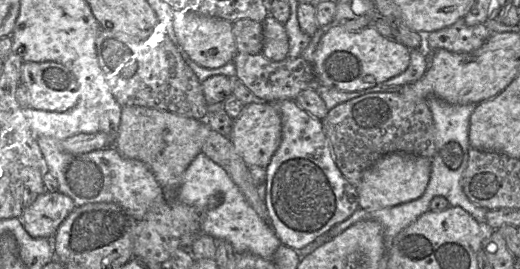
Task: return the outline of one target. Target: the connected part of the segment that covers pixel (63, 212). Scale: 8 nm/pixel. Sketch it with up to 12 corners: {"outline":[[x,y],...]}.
{"outline":[[45,191],[20,219],[31,237],[47,239],[76,205]]}

